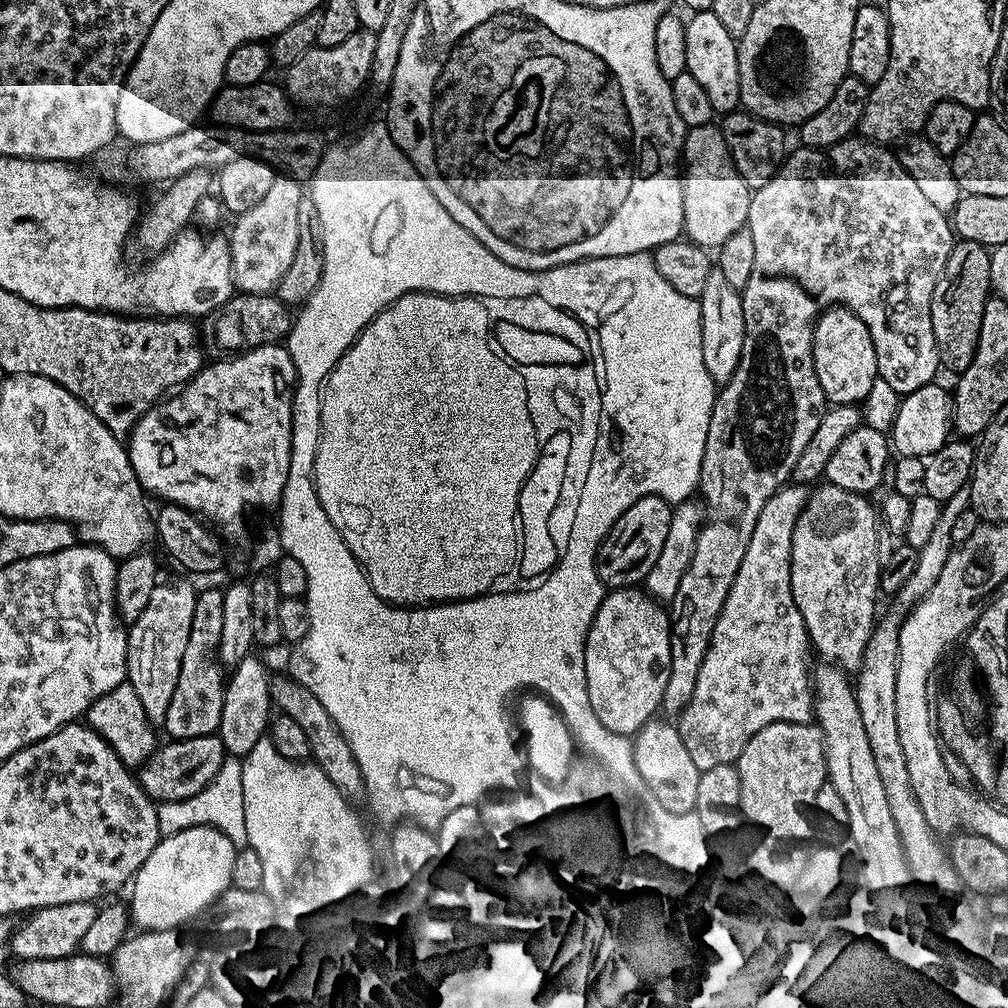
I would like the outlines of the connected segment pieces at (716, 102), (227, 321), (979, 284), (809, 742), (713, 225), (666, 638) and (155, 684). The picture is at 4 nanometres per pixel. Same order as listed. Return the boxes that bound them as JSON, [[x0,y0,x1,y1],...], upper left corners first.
[[686,12,740,114],[198,294,294,354],[930,239,991,374],[735,722,828,842],[682,123,752,250],[584,587,672,737],[127,580,197,726]]

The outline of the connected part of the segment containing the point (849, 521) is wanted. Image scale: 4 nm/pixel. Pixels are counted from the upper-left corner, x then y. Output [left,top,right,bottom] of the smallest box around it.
[791,482,882,674]

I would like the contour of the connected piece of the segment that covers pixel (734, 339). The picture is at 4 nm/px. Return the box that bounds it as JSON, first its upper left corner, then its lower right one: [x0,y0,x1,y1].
[698,270,746,386]

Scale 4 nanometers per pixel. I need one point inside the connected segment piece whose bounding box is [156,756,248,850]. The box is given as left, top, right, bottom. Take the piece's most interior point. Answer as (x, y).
(221, 805)

